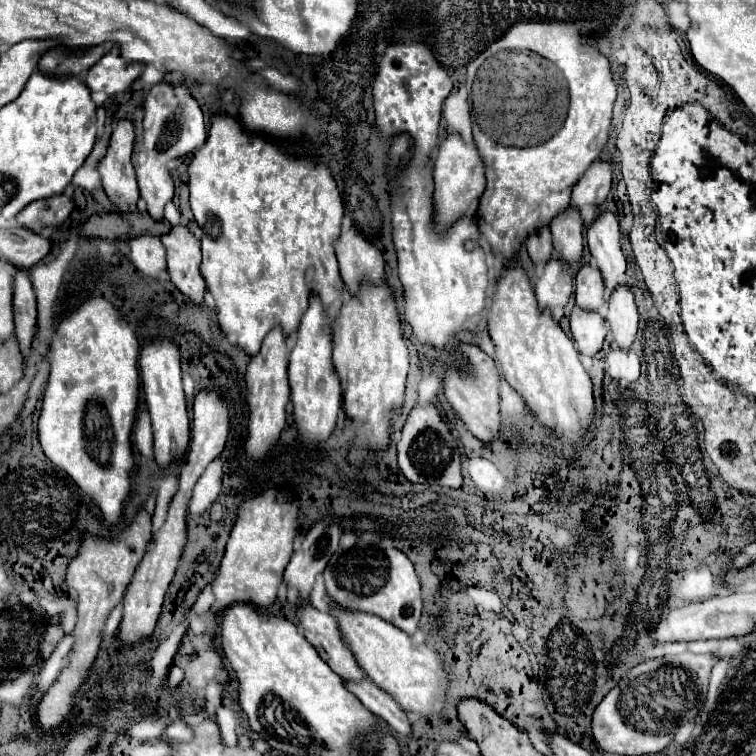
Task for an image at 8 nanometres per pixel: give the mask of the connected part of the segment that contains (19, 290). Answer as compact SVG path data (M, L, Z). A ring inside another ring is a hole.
M19 269L13 283L13 315L15 315L15 335L23 353L29 353L35 323L37 323L37 303L31 279L25 269Z

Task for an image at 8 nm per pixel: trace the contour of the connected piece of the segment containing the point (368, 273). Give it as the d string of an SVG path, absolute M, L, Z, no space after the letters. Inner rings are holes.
M355 227L341 231L341 235L335 241L335 253L341 277L351 293L357 293L361 279L381 283L385 273L385 261L377 247L371 241L367 241Z

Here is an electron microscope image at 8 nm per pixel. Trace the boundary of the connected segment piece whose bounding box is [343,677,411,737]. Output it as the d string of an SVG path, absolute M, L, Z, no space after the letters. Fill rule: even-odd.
M367 677L361 679L359 683L355 681L345 681L345 687L375 715L379 715L381 719L387 721L387 725L403 735L411 735L411 721L407 717L407 713L389 697L389 693L385 693L383 689L379 689L373 681L369 681Z

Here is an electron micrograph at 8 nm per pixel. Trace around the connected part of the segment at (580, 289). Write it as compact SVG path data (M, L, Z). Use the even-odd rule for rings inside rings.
M583 265L575 277L575 297L581 309L599 309L605 303L605 285L595 265Z

